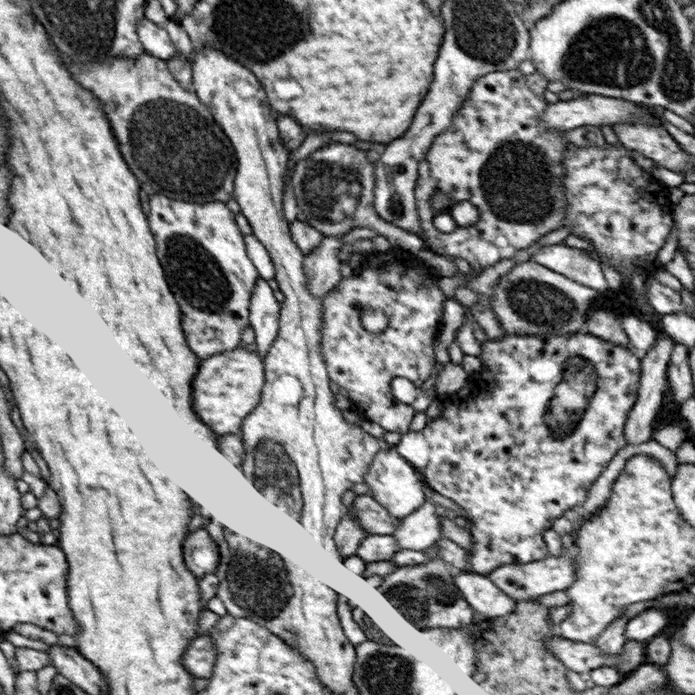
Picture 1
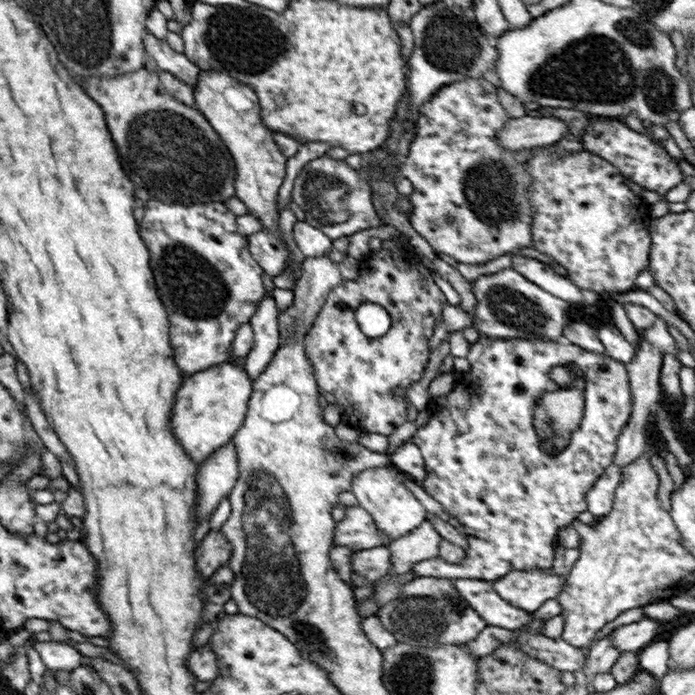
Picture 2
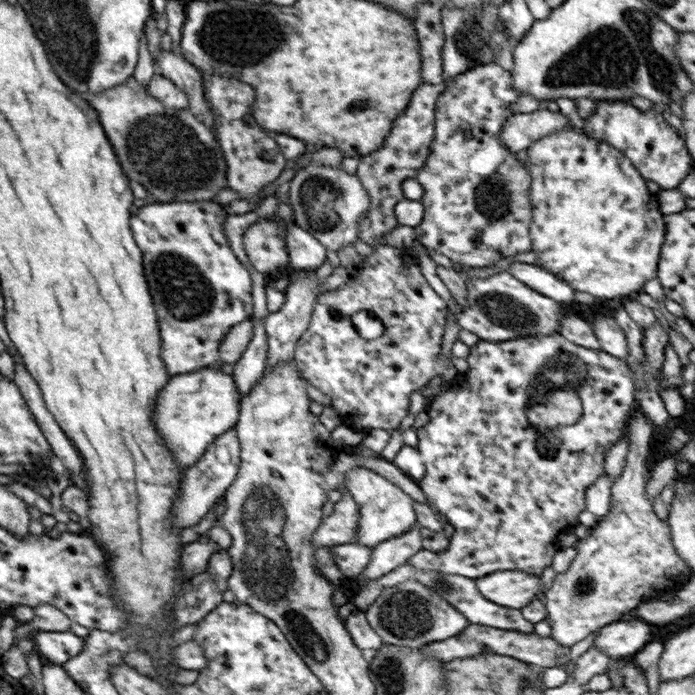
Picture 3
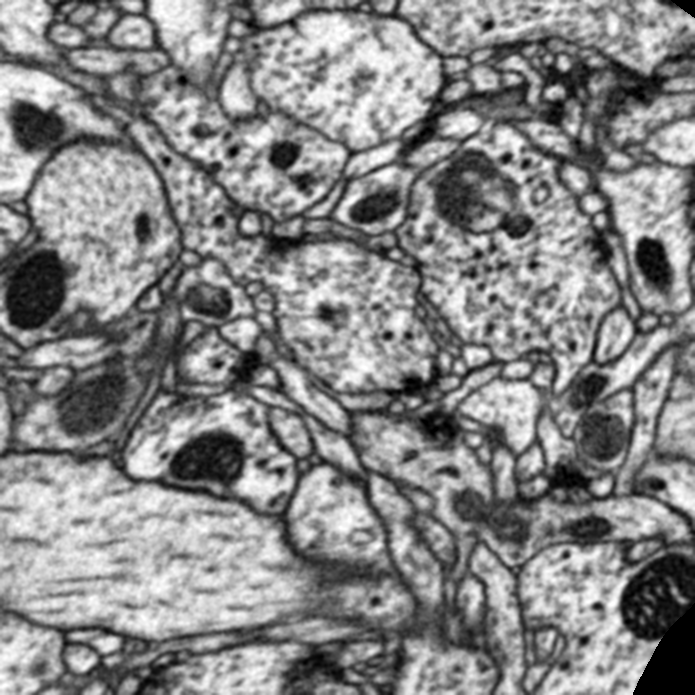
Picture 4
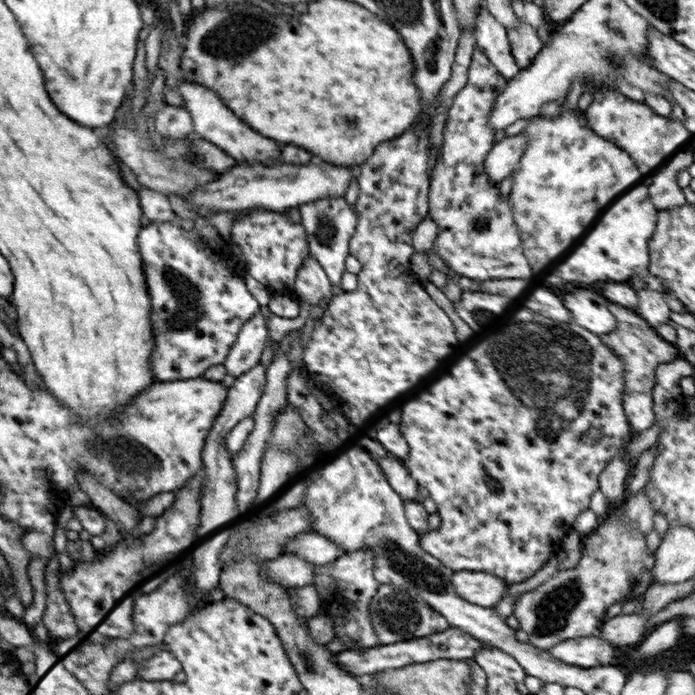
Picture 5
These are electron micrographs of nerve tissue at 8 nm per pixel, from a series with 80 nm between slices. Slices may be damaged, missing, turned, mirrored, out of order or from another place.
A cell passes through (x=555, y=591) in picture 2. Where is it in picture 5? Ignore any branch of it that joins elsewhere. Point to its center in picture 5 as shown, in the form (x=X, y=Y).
(x=483, y=589)

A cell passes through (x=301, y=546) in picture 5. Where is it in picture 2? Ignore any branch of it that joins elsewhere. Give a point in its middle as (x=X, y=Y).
(x=373, y=564)

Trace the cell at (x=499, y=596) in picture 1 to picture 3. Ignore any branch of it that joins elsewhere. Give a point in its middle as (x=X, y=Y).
(x=462, y=593)

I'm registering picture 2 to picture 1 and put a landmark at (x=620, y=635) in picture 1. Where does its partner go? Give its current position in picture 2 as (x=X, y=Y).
(x=620, y=639)

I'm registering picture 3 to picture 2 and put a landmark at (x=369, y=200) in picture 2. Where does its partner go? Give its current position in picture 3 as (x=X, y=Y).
(x=371, y=204)

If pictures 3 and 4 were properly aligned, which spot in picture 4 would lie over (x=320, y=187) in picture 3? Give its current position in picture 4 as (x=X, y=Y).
(x=192, y=290)

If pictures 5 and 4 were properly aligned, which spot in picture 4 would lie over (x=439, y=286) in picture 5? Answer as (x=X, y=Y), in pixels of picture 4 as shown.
(x=310, y=226)

